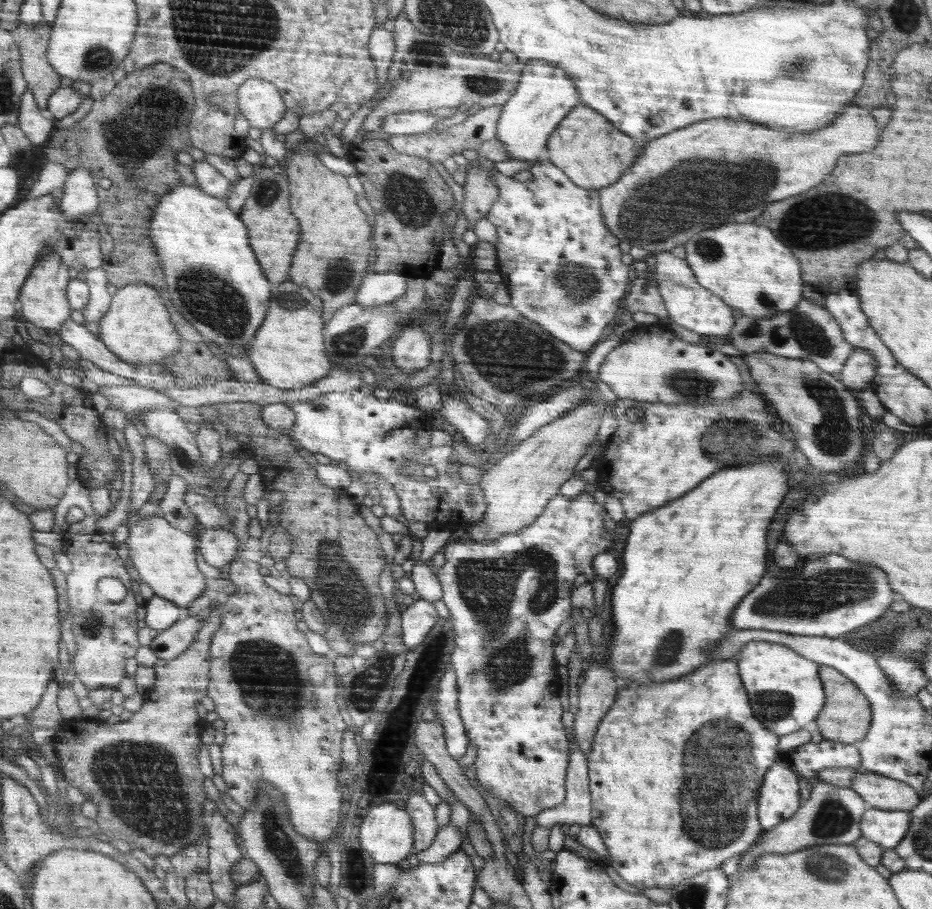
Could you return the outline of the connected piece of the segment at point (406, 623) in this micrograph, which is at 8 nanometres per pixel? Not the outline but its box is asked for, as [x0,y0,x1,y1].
[400,599,439,650]

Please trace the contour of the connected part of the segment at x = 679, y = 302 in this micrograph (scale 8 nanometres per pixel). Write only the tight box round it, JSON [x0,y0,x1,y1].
[652,251,738,337]

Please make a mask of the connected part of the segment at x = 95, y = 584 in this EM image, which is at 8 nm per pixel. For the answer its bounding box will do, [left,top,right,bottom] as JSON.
[63,531,144,691]

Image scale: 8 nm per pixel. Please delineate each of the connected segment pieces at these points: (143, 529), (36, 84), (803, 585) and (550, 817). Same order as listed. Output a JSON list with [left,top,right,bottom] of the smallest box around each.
[[127,515,208,610],[17,20,62,110],[731,556,896,637],[536,731,591,828]]

